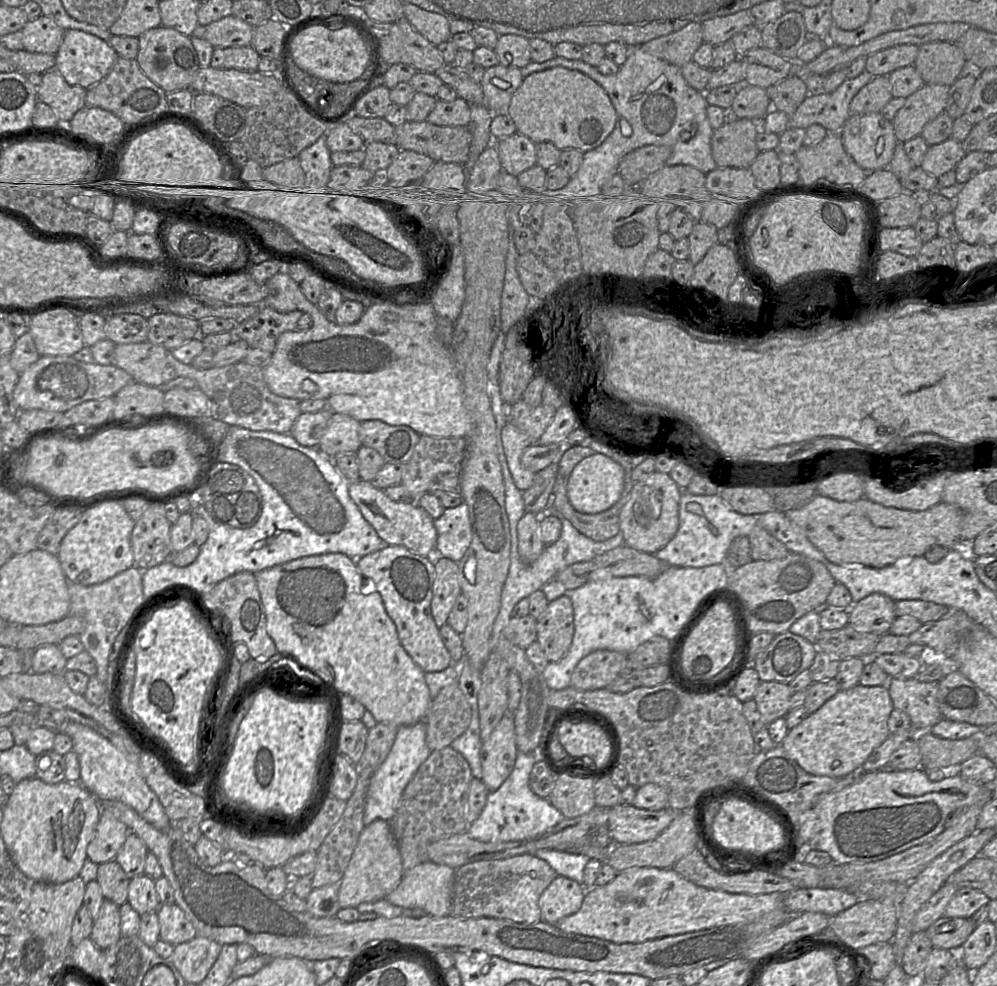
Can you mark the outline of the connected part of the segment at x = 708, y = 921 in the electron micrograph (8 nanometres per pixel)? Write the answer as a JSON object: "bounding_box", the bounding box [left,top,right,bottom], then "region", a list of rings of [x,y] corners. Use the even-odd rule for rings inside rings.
{"bounding_box":[555,867,785,944],"region":[[[632,867],[618,872],[606,885],[587,888],[581,908],[555,925],[566,933],[616,944],[643,943],[714,927],[751,923],[782,907],[785,894],[733,894],[698,886],[672,868]]]}

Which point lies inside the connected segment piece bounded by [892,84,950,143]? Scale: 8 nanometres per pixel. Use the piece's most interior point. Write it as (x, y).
(921, 107)

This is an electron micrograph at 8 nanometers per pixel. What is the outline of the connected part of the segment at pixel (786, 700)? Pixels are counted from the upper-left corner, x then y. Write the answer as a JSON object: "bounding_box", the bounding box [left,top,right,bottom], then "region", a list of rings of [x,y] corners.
{"bounding_box":[753,681,792,724],"region":[[[777,681],[760,682],[753,699],[765,724],[785,717],[790,712],[792,691],[789,685]]]}

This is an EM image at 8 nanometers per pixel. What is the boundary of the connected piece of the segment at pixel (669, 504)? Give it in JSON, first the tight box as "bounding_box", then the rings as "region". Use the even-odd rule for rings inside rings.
{"bounding_box":[619,471,681,553],"region":[[[654,471],[642,475],[621,509],[619,524],[624,544],[638,551],[655,553],[676,534],[679,527],[681,489],[669,474]]]}

